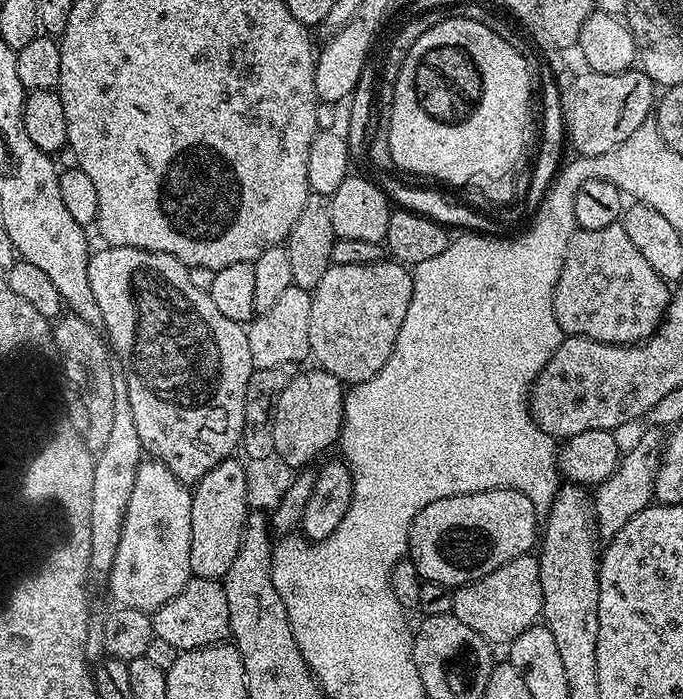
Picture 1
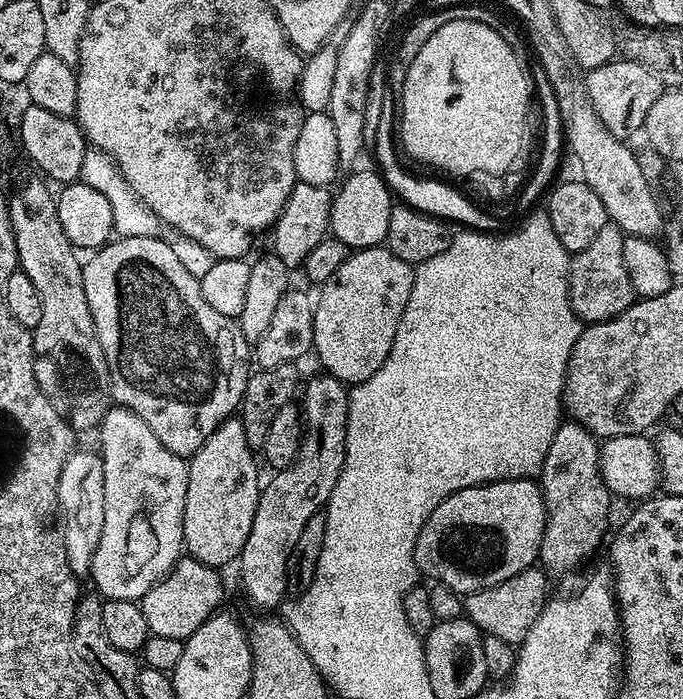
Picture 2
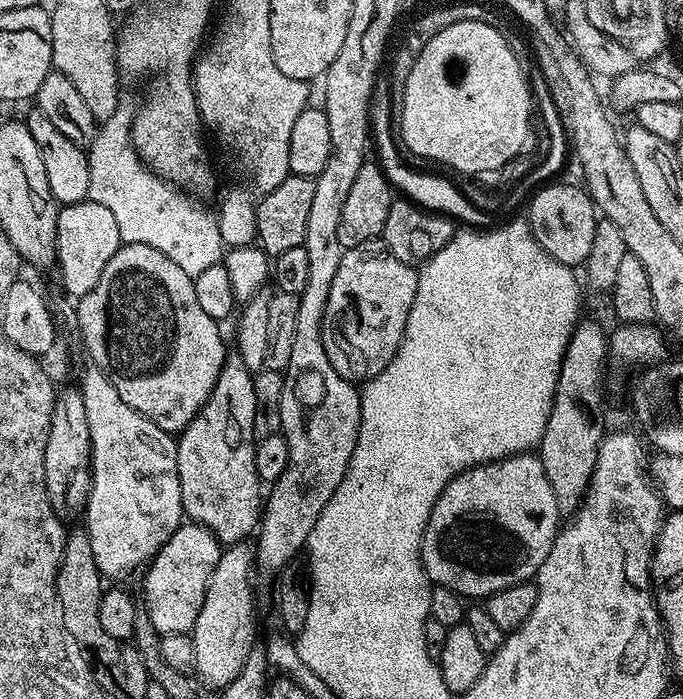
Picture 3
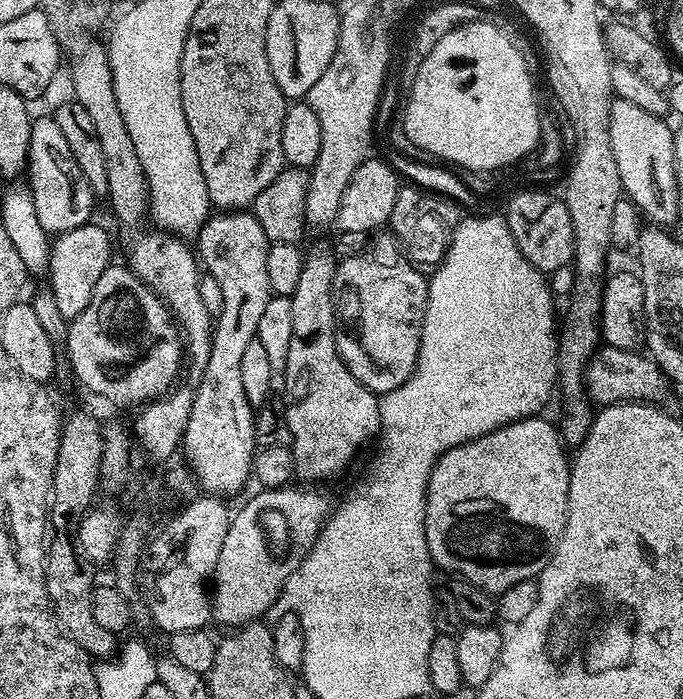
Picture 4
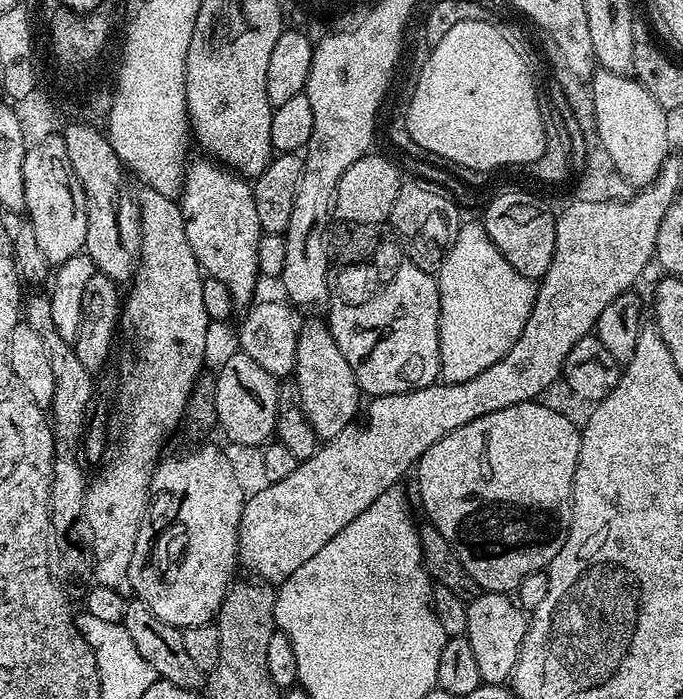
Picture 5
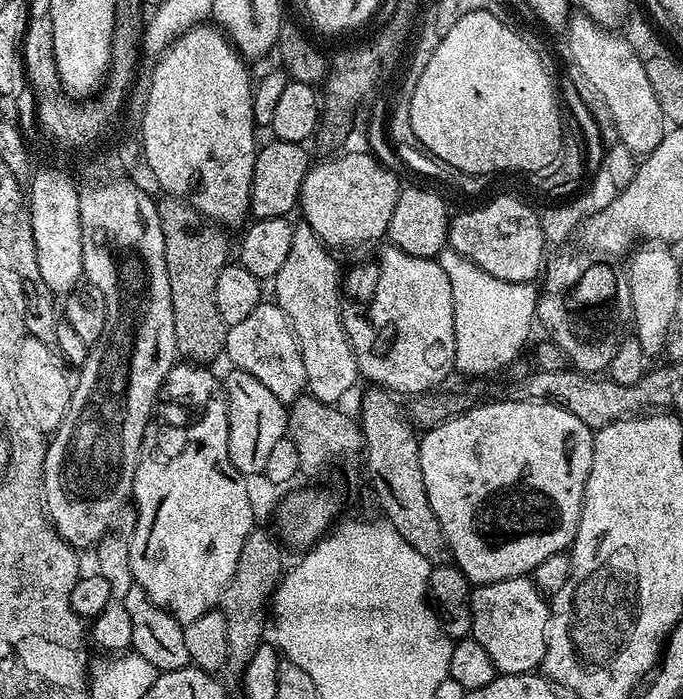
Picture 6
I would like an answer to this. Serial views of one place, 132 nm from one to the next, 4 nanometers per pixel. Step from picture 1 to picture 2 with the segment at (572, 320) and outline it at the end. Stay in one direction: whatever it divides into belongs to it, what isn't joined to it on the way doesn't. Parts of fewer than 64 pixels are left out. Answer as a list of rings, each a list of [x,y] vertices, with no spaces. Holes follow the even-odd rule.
[[[609,222],[602,230],[598,230],[598,238],[586,246],[586,250],[575,253],[571,257],[568,266],[568,301],[572,307],[571,315],[577,321],[585,325],[601,324],[604,320],[613,320],[618,314],[622,314],[634,302],[634,293],[630,274],[626,274],[626,262],[622,262],[622,246],[624,245],[625,235],[621,232],[618,225]]]

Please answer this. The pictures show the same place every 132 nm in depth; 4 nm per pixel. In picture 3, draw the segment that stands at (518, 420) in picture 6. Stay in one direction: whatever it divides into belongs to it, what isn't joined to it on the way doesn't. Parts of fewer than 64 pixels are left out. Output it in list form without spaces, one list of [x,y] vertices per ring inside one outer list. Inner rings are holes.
[[[521,452],[518,456],[507,456],[501,460],[492,460],[489,464],[478,464],[473,468],[467,468],[465,472],[458,474],[449,482],[446,490],[442,490],[438,502],[434,502],[434,510],[430,514],[428,525],[422,538],[420,556],[424,560],[424,569],[428,579],[432,581],[433,585],[454,590],[462,598],[469,598],[468,596],[487,598],[493,596],[498,590],[506,590],[515,584],[531,581],[535,577],[537,570],[542,566],[542,562],[546,562],[546,554],[550,554],[550,546],[554,542],[561,524],[562,513],[558,502],[554,498],[554,490],[550,490],[550,482],[546,478],[546,470],[542,470],[542,462],[539,455],[532,452]]]

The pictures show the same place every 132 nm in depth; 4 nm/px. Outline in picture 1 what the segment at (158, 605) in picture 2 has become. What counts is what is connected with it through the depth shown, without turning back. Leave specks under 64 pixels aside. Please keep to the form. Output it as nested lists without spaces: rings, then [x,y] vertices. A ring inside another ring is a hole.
[[[193,576],[178,594],[174,594],[174,598],[170,598],[170,602],[151,613],[151,618],[153,636],[170,642],[170,646],[174,646],[177,653],[198,650],[211,644],[222,644],[232,635],[226,590],[221,581],[210,578]]]

